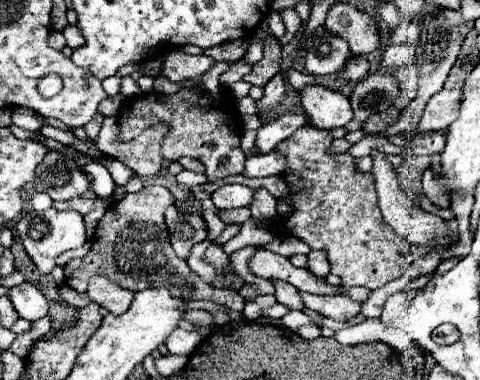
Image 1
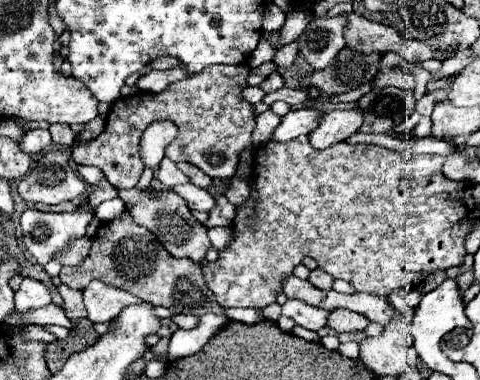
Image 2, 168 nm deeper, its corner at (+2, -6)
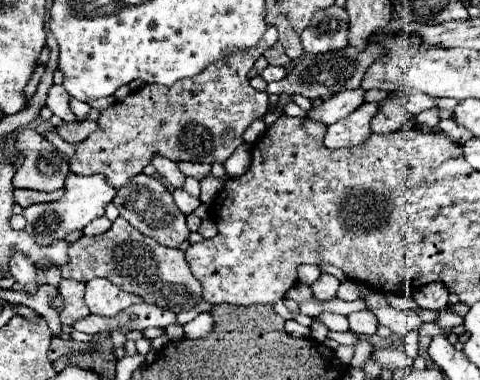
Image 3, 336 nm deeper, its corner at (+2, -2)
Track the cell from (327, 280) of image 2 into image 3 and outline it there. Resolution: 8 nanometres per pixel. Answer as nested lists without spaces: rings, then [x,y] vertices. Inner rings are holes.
[[[321,274],[321,278],[311,284],[311,292],[313,292],[315,300],[321,300],[321,302],[323,302],[323,300],[331,300],[331,298],[337,296],[339,284],[341,284],[341,282],[339,282],[335,276],[331,276],[331,274]]]

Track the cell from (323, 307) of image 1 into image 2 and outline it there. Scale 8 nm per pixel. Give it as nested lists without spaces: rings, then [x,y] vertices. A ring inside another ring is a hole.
[[[333,310],[329,312],[329,320],[327,326],[331,330],[339,332],[353,332],[353,330],[365,330],[365,326],[369,324],[369,320],[357,312],[349,312],[349,310]]]

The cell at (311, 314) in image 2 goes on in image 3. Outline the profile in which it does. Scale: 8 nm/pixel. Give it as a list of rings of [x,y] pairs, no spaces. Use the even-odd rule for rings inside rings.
[[[321,314],[319,318],[323,320],[323,324],[327,324],[329,330],[335,330],[335,332],[347,332],[349,330],[347,316],[341,316],[341,314]]]

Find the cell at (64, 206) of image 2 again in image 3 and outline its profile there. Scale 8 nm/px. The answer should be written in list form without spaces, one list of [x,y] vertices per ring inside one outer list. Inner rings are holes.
[[[15,190],[15,204],[19,204],[21,208],[27,208],[31,204],[39,204],[39,202],[53,202],[61,198],[61,190],[57,192],[37,192],[37,190]]]

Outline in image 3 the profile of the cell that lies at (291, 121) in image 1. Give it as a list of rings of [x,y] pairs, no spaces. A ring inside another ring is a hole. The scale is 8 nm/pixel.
[[[363,88],[345,90],[345,92],[335,94],[333,98],[325,100],[319,108],[311,108],[309,118],[319,120],[319,122],[329,126],[329,124],[349,116],[351,112],[355,112],[361,104],[365,104],[365,90]]]

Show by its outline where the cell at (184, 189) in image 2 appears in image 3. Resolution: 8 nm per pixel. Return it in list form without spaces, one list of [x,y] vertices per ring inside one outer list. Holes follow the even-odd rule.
[[[173,190],[173,198],[175,198],[175,204],[179,206],[179,210],[181,210],[183,214],[191,214],[191,212],[201,204],[199,200],[191,198],[185,190]]]

